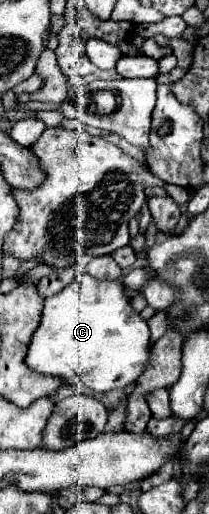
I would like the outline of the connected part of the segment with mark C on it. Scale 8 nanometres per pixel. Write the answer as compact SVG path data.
M83 273L71 285L67 285L57 295L45 299L45 307L41 313L41 323L35 329L25 365L41 375L59 377L69 385L83 385L93 391L111 391L125 389L143 373L151 345L149 345L149 327L141 319L139 313L131 309L131 303L123 295L123 285L119 281L97 281L95 277Z

